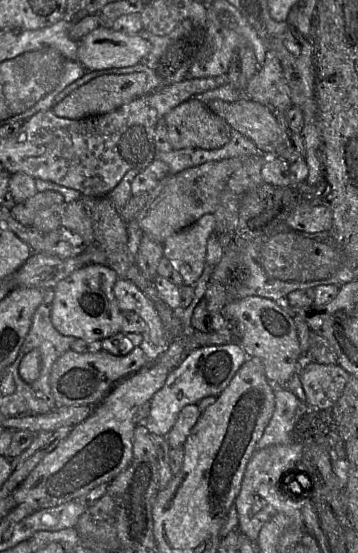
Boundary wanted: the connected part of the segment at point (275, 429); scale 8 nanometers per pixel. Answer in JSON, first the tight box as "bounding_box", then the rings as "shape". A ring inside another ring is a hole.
{"bounding_box":[256,386,310,450],"shape":[[[274,386],[274,396],[275,409],[261,439],[256,444],[257,450],[294,443],[294,426],[310,410],[307,403],[300,401],[286,388]]]}

